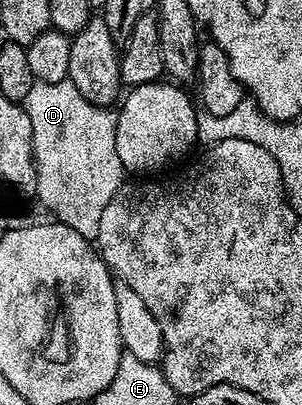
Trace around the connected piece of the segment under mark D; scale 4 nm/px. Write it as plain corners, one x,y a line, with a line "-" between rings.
64,79
61,82
34,82
33,87
25,100
23,100
25,112
31,121
32,131
32,149
33,159
36,165
36,189
34,196
39,197
42,205
49,211
53,211
52,215
58,222
67,224
69,228
75,229
80,236
90,241
95,241
99,233
100,218
103,217
103,210
107,207
107,203
118,192
125,183
125,170
119,159
118,149
115,144
115,129
117,128
117,117
114,110
101,108
91,105
89,101
77,89
73,82

